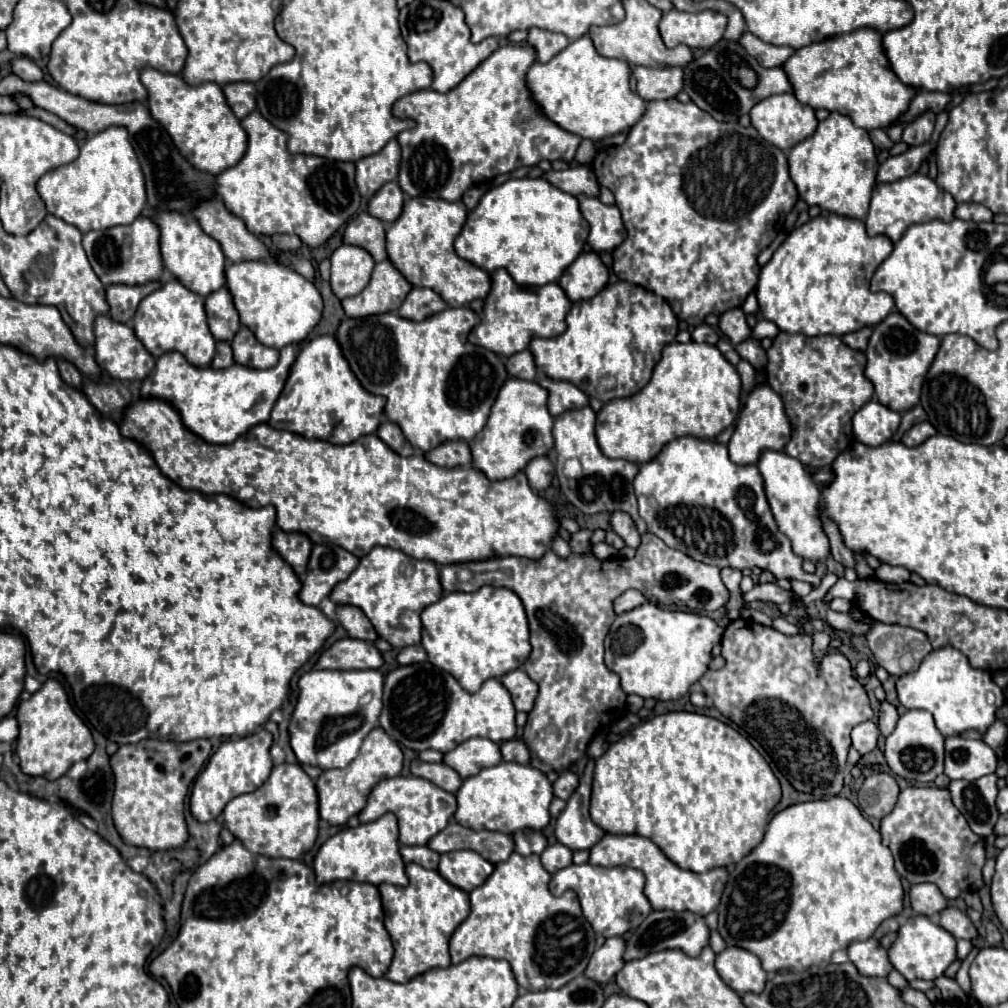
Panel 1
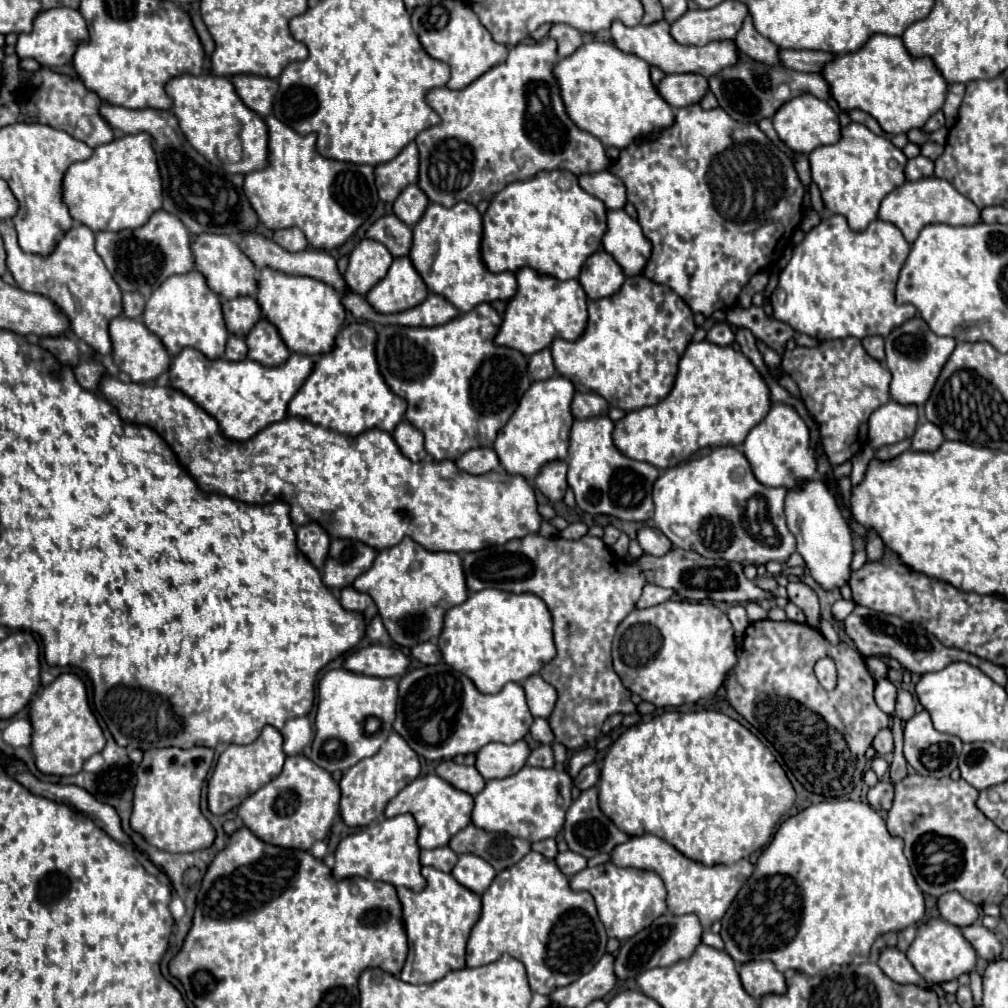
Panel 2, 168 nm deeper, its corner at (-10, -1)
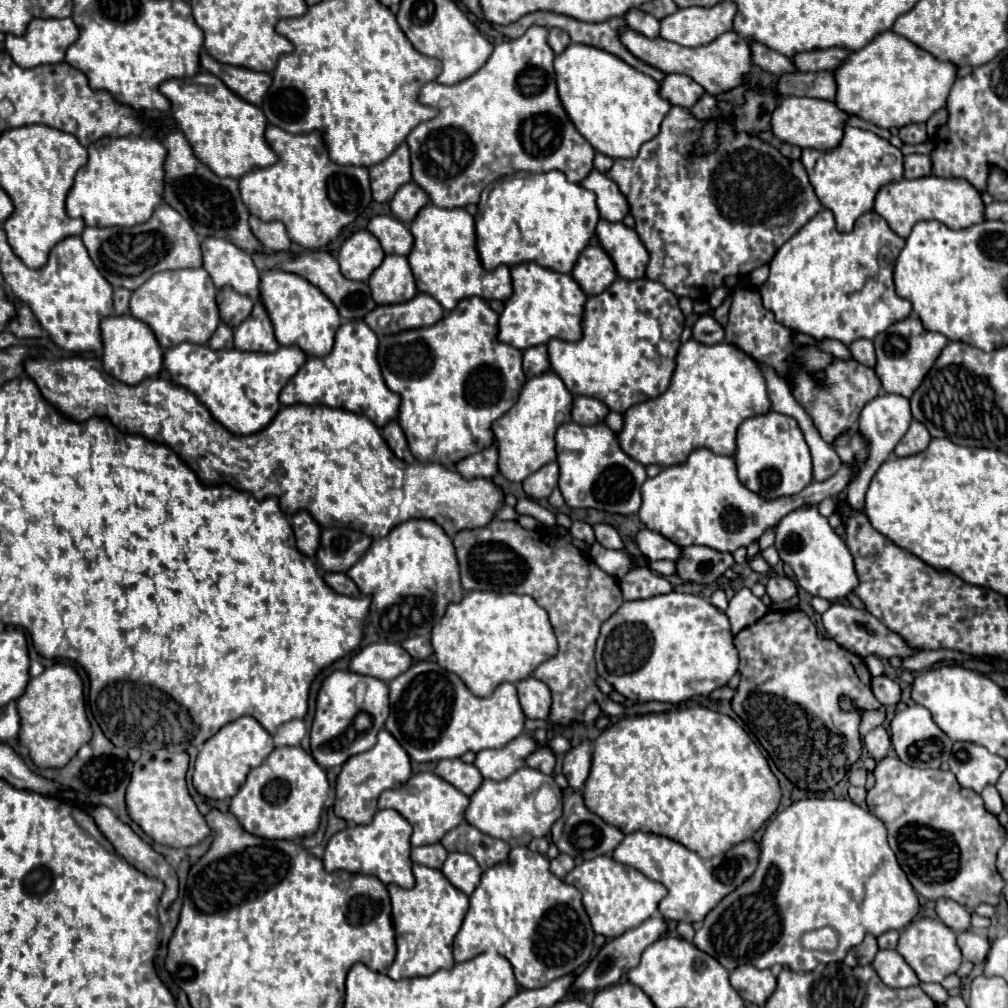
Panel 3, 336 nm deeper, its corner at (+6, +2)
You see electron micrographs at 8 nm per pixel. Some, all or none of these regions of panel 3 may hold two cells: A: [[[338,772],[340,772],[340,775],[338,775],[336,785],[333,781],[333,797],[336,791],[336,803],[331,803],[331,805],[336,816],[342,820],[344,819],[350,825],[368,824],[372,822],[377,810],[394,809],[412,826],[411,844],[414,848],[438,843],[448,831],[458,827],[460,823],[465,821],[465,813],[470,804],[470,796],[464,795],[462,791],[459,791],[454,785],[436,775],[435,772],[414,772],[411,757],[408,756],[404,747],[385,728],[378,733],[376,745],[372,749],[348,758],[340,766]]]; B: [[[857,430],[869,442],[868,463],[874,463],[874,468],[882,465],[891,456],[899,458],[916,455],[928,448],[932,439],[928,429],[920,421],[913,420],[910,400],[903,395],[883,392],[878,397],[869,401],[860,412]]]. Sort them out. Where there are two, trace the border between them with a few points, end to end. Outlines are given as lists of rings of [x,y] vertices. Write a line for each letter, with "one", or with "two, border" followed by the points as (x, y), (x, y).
A: two, border (414, 772), (406, 782), (384, 790), (377, 799), (377, 809)
B: two, border (913, 420), (896, 443), (892, 451), (893, 455)

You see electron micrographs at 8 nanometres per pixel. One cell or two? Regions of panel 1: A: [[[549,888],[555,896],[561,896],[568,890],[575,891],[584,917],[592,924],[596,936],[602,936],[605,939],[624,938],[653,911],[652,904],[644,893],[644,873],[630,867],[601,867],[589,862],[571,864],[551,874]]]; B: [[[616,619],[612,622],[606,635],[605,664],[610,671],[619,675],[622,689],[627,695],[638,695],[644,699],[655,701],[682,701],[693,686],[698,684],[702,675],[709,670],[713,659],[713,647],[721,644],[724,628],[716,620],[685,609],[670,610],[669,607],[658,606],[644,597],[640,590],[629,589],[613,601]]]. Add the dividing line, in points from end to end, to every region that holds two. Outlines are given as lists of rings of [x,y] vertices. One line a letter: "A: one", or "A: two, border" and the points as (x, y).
A: one
B: two, border (646, 599), (641, 604), (617, 614)

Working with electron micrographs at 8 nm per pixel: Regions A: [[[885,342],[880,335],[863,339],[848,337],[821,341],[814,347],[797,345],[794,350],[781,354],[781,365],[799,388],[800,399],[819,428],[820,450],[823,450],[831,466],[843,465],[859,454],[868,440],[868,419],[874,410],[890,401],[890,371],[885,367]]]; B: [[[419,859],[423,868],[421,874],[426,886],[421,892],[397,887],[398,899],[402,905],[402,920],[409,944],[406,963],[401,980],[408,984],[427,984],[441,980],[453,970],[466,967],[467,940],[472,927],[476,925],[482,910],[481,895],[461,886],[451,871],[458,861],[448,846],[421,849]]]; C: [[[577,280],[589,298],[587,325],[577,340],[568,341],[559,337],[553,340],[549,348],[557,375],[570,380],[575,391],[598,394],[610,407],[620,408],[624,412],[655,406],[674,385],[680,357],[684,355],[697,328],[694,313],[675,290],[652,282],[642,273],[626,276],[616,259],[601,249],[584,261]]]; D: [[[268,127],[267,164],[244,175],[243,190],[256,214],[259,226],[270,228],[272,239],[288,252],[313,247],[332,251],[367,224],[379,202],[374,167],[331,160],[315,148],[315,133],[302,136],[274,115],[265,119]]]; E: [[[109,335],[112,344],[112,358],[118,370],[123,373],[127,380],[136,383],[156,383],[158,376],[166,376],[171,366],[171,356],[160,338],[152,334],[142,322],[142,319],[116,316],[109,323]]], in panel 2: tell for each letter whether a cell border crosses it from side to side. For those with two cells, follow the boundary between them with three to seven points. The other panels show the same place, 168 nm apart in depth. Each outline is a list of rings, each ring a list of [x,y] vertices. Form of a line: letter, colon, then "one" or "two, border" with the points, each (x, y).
A: two, border (861, 339), (860, 342), (863, 349), (882, 362)
B: two, border (423, 867), (425, 865), (432, 865), (450, 873)
C: two, border (626, 276), (619, 288), (613, 293), (589, 301)
D: two, border (271, 233), (275, 229), (295, 226), (302, 232), (309, 246)
E: one

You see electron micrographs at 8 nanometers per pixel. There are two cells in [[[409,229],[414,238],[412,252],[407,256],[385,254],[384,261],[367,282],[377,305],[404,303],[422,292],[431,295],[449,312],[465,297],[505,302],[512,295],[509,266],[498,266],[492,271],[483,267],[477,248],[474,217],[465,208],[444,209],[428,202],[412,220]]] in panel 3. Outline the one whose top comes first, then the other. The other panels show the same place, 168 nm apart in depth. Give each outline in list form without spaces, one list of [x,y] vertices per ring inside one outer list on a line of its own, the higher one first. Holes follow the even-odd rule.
[[[428,202],[409,229],[414,238],[412,252],[407,255],[414,274],[416,288],[440,303],[446,312],[451,311],[465,297],[482,297],[486,301],[509,299],[513,292],[511,268],[498,266],[487,271],[483,267],[477,248],[474,217],[465,208],[444,209]]]
[[[385,254],[367,283],[377,305],[404,303],[419,292],[405,255]]]

